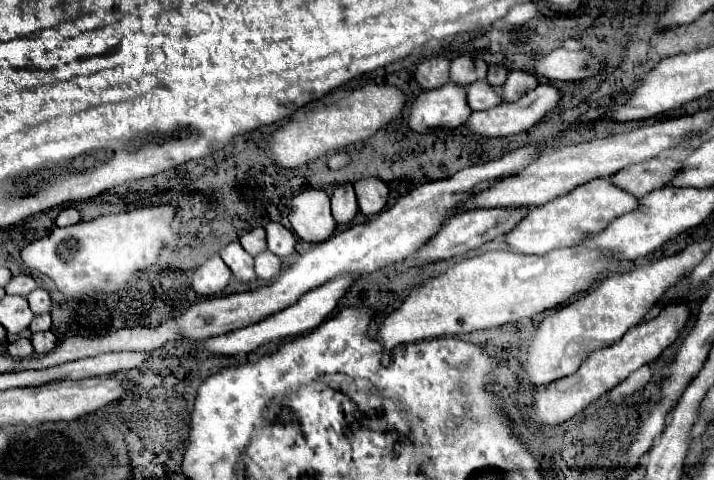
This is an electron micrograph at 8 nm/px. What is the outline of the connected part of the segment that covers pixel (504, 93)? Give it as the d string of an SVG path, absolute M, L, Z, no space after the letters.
M509 72L505 84L501 86L501 98L503 102L515 102L517 98L521 98L525 92L533 90L537 86L537 78L529 72Z

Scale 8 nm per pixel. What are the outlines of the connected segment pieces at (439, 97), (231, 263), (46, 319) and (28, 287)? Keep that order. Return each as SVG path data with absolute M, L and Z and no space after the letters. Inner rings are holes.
M449 82L435 90L423 90L413 100L407 120L411 130L419 134L431 134L461 126L469 114L471 108L465 100L465 88Z
M239 240L223 246L219 254L239 282L253 282L257 278L253 272L253 256L241 246Z
M41 314L41 316L35 316L29 328L31 328L31 332L49 330L49 328L51 328L51 314Z
M19 274L13 276L11 282L5 286L7 294L19 294L19 296L27 296L33 288L37 288L37 282L29 276L29 274Z

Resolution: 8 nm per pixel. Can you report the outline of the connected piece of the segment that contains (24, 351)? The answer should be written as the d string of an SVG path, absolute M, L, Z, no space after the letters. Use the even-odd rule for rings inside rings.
M19 338L19 340L11 342L11 344L7 344L7 350L15 358L27 358L27 356L33 354L33 346L31 346L29 338Z

